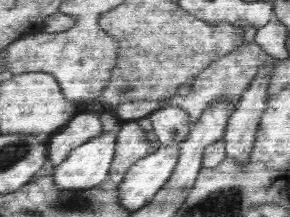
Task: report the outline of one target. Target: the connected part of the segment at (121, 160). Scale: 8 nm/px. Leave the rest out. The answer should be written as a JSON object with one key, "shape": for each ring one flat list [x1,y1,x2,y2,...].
{"shape":[[138,120,121,122,119,131,116,133,116,148,108,176,112,182,119,185,129,168,137,160,148,156,150,141]]}

